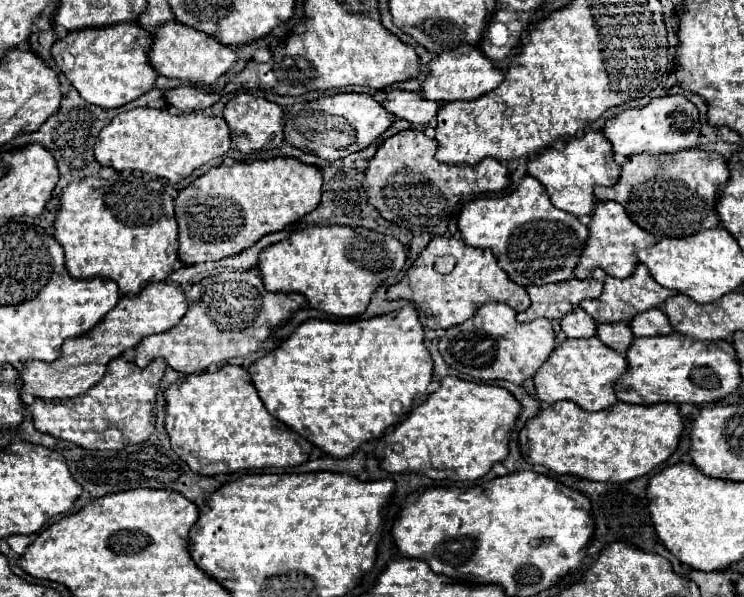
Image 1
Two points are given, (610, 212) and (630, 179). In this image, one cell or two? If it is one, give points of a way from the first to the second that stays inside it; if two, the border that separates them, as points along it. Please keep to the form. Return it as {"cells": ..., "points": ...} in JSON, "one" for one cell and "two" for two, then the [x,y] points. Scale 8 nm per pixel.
{"cells":"two","points":[[596,200],[612,200],[622,204],[625,207],[625,212],[627,212],[636,225],[647,230],[647,232],[650,232],[658,239]]}

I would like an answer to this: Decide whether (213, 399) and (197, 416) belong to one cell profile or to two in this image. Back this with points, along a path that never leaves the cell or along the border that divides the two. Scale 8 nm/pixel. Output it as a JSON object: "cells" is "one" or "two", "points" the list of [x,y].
{"cells":"one","points":[[199,406]]}

